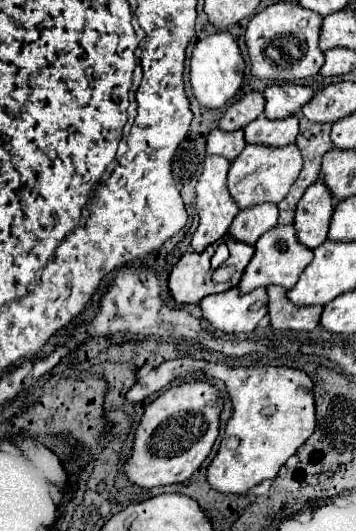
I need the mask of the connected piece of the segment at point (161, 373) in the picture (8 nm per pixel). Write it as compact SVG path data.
M180 358L164 362L140 378L132 390L128 390L126 400L132 404L142 402L146 396L170 386L174 380L190 380L198 374L222 380L232 402L232 416L226 424L222 444L206 470L208 484L222 494L246 494L252 486L274 480L284 462L310 438L316 426L314 384L308 374L294 368L230 368L222 364L212 366L204 360Z

